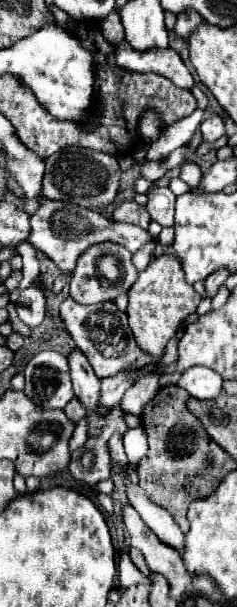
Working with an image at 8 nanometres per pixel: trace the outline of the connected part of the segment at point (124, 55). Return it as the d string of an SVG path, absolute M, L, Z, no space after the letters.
M121 41L117 45L117 65L127 71L163 75L183 89L191 89L195 85L191 71L185 67L179 53L171 47L159 49L159 51L157 49L137 51L137 49L131 49L127 41Z

